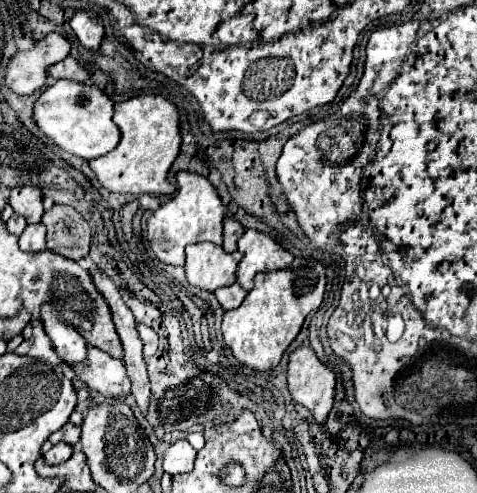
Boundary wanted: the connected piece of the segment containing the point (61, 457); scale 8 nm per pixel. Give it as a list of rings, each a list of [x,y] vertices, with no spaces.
[[[59,442],[59,444],[55,444],[47,454],[43,454],[43,458],[45,458],[45,462],[47,462],[49,466],[57,466],[57,464],[69,460],[69,458],[71,458],[71,452],[73,452],[73,448],[71,448],[69,444]]]

